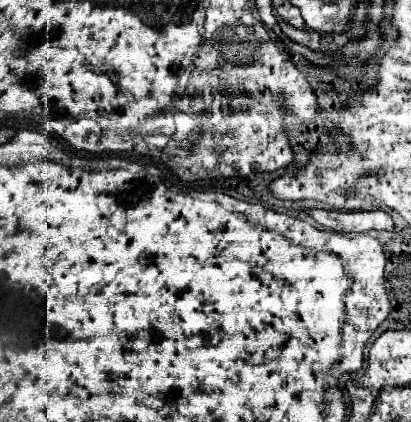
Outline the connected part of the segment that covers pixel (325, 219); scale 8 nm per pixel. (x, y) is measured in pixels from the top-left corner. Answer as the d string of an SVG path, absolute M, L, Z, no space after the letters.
M316 210L316 222L338 232L368 232L368 230L394 230L390 214L384 210L374 212L338 212Z

